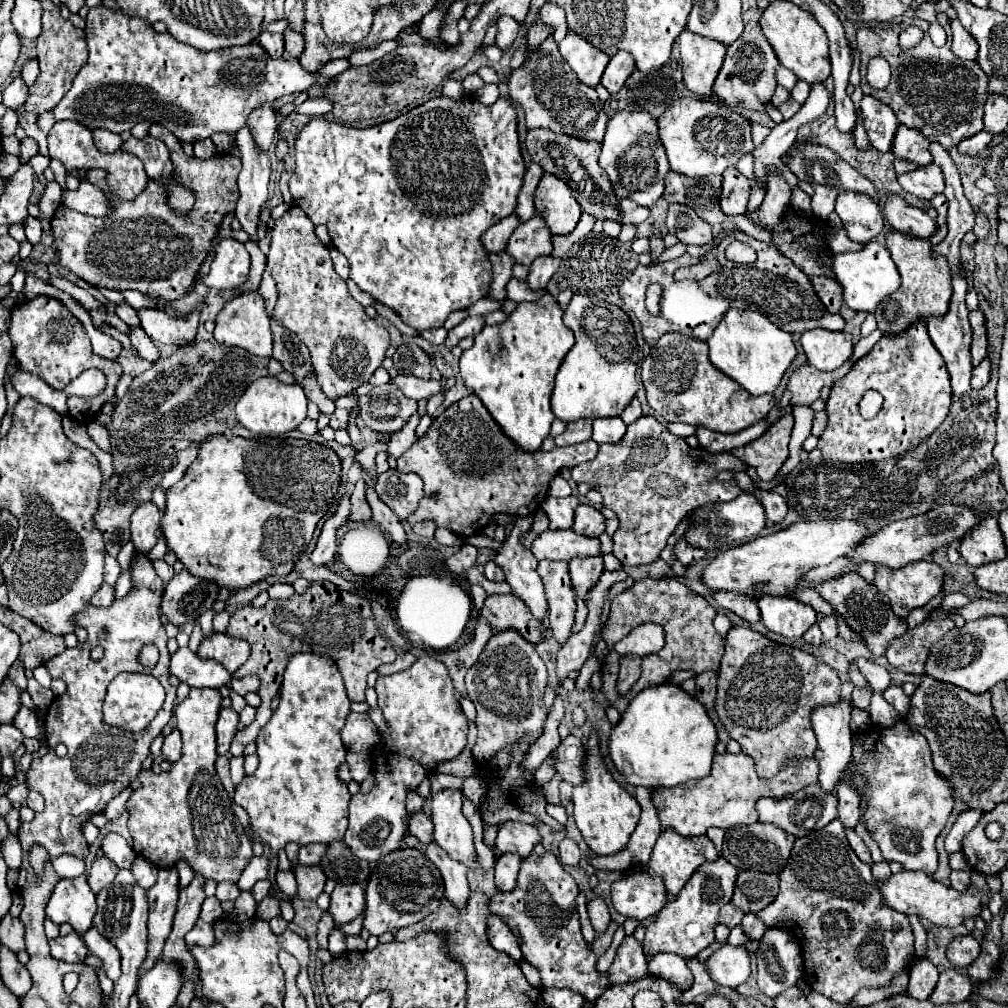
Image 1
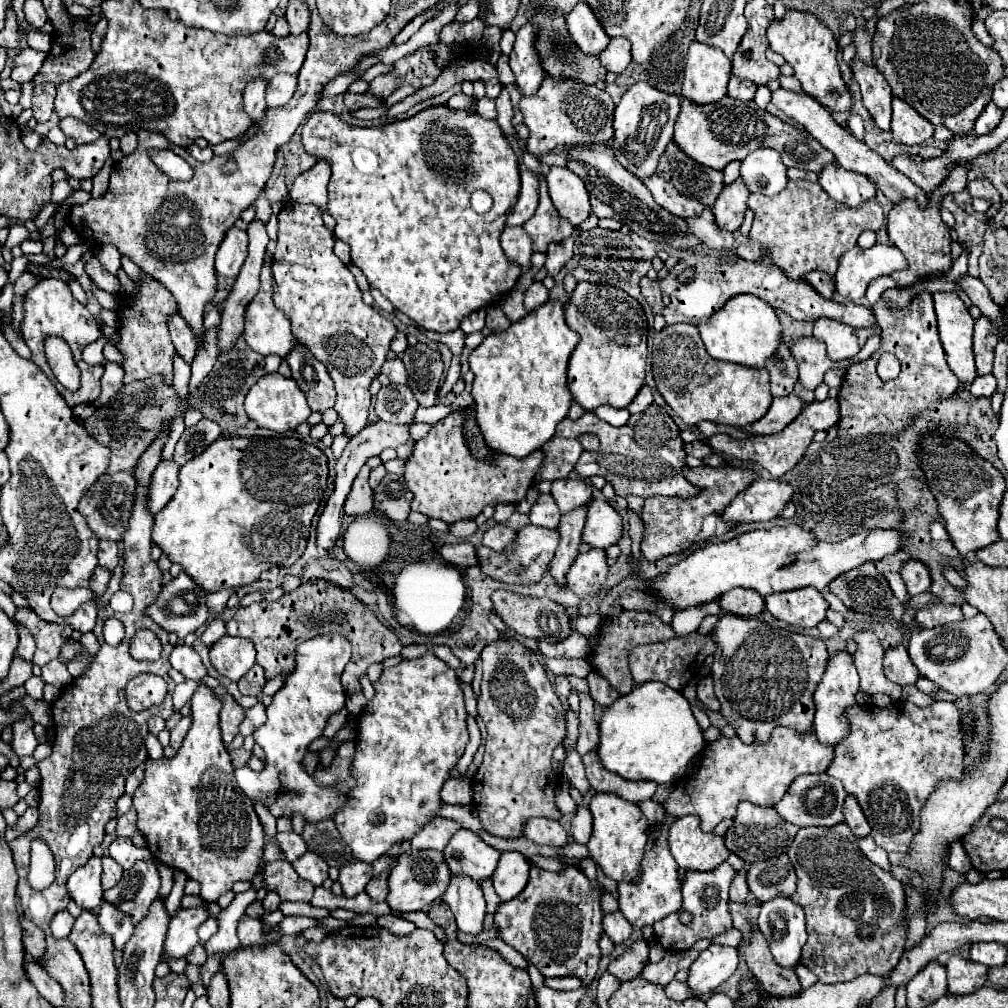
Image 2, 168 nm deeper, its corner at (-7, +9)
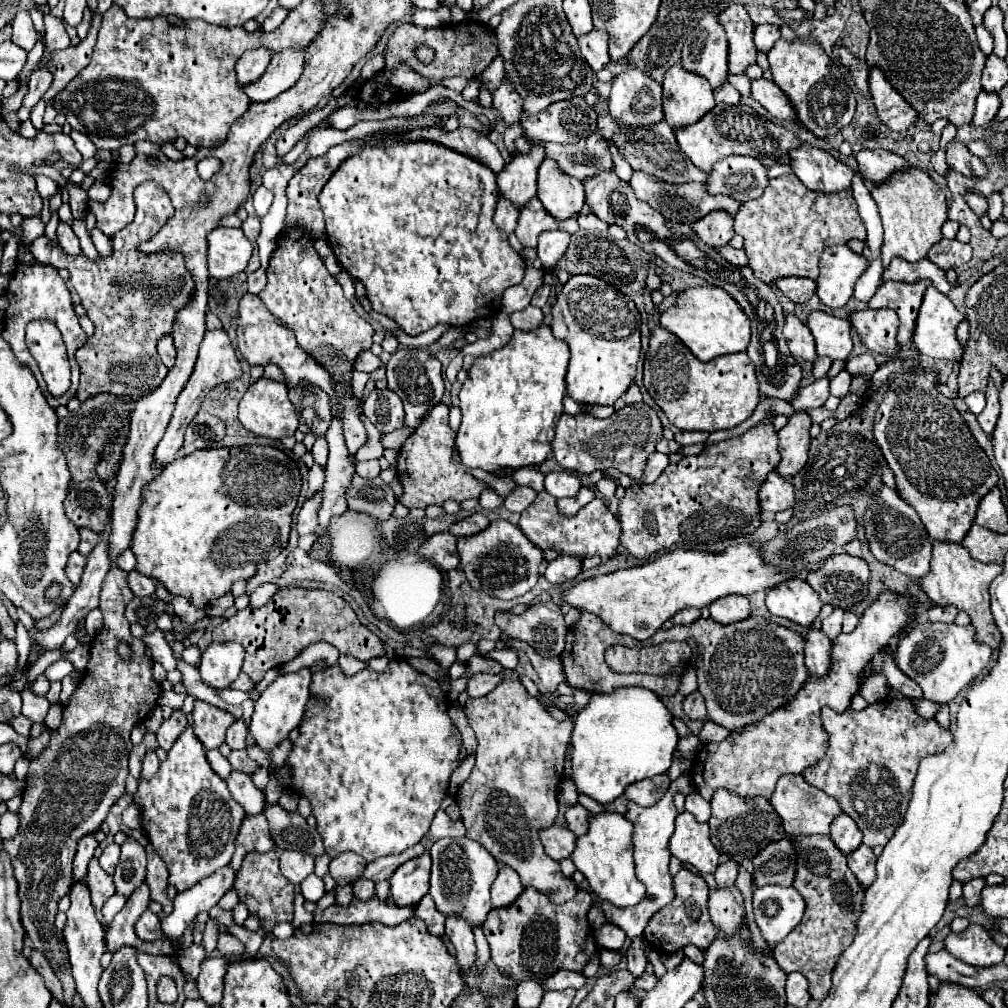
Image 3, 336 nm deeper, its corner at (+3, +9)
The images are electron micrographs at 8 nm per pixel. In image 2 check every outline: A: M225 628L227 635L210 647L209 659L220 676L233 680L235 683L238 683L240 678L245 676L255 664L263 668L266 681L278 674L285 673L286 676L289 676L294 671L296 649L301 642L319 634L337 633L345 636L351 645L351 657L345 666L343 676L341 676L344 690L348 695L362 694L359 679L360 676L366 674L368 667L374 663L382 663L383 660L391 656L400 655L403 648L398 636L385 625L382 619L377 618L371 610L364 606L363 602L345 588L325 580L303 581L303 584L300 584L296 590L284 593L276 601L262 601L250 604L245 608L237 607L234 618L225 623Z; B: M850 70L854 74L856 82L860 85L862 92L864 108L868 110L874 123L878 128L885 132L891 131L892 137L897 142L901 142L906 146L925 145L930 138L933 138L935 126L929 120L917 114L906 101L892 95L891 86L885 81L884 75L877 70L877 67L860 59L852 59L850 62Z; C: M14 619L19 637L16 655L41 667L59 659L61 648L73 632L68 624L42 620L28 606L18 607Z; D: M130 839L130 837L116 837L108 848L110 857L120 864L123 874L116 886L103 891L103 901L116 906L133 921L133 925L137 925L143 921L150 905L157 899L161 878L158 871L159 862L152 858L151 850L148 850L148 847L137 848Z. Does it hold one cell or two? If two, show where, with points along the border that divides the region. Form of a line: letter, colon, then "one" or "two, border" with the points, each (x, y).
A: two, border (227, 635), (249, 639), (256, 651), (254, 658), (256, 663)
B: two, border (893, 96), (890, 104), (891, 130)
C: two, border (16, 623), (23, 625), (33, 638), (35, 647), (31, 661)
D: two, border (151, 858), (139, 859), (129, 868), (123, 869)

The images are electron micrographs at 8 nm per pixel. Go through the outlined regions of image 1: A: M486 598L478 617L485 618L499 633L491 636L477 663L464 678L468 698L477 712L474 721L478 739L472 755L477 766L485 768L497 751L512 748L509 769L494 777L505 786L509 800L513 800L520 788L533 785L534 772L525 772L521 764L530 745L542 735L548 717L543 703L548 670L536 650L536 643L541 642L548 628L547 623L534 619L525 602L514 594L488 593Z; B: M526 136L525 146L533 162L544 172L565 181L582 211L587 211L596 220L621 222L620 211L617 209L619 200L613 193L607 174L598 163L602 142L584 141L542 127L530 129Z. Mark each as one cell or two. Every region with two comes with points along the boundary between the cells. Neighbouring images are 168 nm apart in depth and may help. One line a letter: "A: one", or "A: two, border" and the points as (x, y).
A: two, border (499, 632), (513, 628), (535, 644)
B: one

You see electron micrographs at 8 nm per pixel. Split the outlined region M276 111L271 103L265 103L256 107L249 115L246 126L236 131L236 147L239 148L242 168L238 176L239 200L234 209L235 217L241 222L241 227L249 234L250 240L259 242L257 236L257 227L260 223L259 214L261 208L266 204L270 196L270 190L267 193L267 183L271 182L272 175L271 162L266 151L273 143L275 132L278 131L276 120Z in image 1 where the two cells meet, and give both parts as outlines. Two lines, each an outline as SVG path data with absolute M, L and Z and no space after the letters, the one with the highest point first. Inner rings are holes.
M271 103L256 107L249 115L246 126L249 129L258 149L266 152L273 143L275 132L278 131L276 111Z
M247 126L238 129L238 131L236 131L236 136L235 144L240 151L242 168L238 176L238 189L240 196L236 203L234 214L237 220L241 222L240 224L242 229L249 234L250 240L259 242L256 230L260 223L259 214L261 208L266 204L270 196L270 190L267 193L267 183L272 183L272 179L270 178L272 175L271 162L269 156L267 156L268 153L258 149Z

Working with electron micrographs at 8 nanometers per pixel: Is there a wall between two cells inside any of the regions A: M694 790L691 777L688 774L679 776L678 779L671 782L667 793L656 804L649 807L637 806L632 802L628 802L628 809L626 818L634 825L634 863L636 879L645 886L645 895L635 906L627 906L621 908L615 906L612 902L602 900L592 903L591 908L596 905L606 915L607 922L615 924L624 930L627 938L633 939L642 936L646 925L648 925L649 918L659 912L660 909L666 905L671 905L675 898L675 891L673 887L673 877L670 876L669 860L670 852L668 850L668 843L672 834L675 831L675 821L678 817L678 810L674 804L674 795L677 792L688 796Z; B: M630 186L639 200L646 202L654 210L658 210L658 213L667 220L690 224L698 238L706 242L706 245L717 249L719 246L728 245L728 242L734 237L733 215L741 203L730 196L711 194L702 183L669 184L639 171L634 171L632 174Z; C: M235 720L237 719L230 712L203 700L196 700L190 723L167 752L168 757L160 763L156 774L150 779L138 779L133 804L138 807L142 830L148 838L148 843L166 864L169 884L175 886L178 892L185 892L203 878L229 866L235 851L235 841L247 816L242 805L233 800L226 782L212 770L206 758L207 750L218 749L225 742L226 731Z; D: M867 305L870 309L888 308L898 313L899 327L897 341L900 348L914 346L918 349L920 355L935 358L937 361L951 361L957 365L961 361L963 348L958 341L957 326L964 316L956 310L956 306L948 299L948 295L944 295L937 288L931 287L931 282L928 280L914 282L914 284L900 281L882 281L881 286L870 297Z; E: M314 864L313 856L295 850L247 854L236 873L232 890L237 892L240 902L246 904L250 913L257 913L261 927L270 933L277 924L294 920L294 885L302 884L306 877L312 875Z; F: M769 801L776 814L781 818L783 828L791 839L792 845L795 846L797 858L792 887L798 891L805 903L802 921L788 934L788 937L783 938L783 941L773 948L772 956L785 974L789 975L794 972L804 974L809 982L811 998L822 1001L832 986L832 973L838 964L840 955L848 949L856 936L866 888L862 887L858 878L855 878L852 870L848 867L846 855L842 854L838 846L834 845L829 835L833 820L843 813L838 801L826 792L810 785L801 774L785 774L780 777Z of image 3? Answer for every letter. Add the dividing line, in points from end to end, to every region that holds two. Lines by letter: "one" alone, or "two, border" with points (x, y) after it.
A: one
B: two, border (732, 215), (723, 209), (716, 209), (690, 224)
C: two, border (190, 722), (193, 732), (207, 749)
D: two, border (930, 287), (924, 291), (918, 308), (913, 332), (913, 345)
E: two, border (280, 852), (278, 854), (279, 871), (295, 884)
F: two, border (828, 835), (826, 833), (814, 833), (788, 836)

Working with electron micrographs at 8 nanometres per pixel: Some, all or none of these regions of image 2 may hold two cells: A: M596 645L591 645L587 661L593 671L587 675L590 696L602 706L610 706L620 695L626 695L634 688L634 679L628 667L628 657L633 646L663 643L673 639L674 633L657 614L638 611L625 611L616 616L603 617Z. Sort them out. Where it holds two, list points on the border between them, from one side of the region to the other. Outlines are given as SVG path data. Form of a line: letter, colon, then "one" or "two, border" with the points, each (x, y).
A: two, border (593, 671), (599, 673), (620, 694)

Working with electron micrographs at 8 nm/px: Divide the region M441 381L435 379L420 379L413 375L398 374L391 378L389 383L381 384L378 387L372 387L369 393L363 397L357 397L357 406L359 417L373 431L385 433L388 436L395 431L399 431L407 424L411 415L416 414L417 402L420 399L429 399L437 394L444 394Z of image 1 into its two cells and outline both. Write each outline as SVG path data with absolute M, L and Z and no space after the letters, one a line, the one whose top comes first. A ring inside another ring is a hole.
M398 374L397 377L391 378L391 383L399 387L406 397L419 401L420 399L429 399L437 394L444 394L441 381L435 379L420 379L413 375Z
M394 383L372 387L363 397L357 397L359 417L373 431L388 436L407 424L411 415L416 414L417 401L406 397Z

